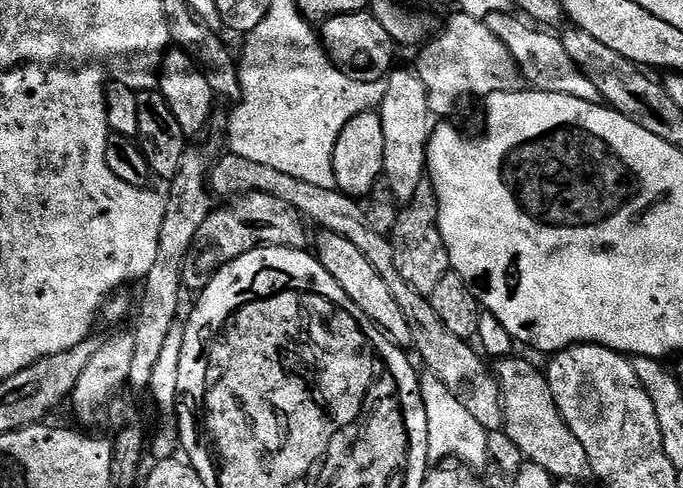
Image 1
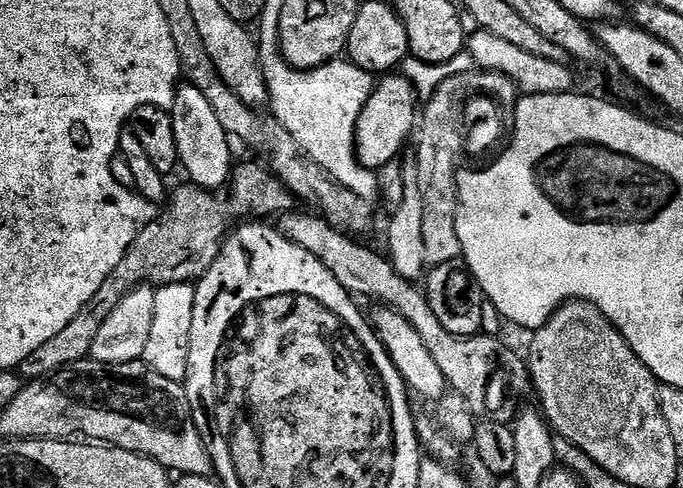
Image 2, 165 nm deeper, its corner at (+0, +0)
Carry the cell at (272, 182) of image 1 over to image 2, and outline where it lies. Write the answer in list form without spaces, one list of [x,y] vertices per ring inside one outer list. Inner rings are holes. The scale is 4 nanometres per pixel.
[[[237,163],[226,188],[228,196],[220,196],[224,194],[199,188],[191,182],[184,182],[177,192],[175,189],[163,209],[165,212],[153,218],[138,234],[138,238],[134,238],[122,262],[114,266],[114,274],[110,274],[110,278],[102,282],[98,294],[94,294],[94,298],[90,298],[90,302],[82,306],[78,318],[74,318],[74,322],[70,322],[70,326],[66,326],[66,330],[62,330],[58,338],[50,338],[50,342],[38,346],[38,350],[34,350],[34,354],[20,364],[19,375],[25,381],[43,380],[51,373],[60,372],[67,364],[89,359],[94,337],[98,335],[102,322],[106,322],[106,318],[114,314],[118,302],[122,302],[126,294],[141,286],[198,282],[207,274],[210,266],[214,266],[220,247],[241,218],[279,218],[284,213],[293,211],[294,197],[290,189],[271,167],[260,164]]]

